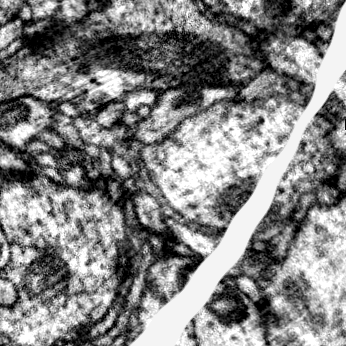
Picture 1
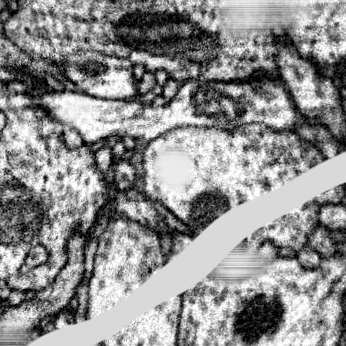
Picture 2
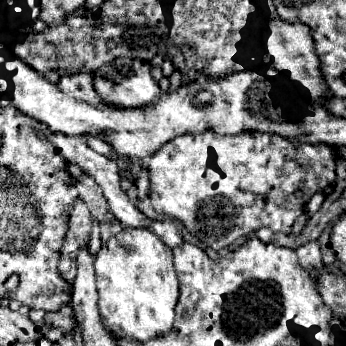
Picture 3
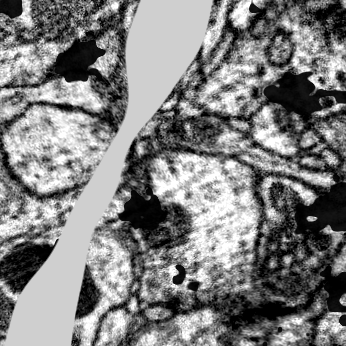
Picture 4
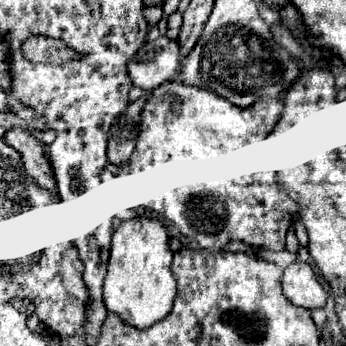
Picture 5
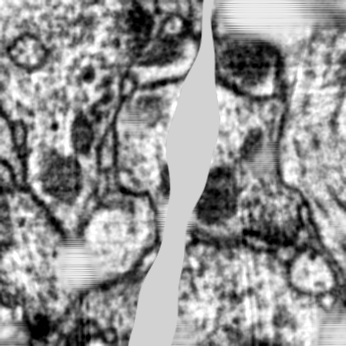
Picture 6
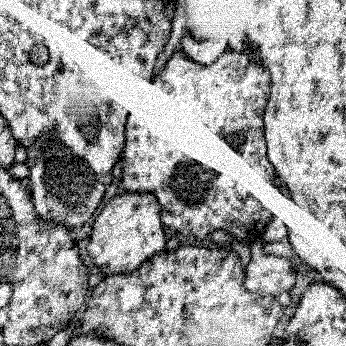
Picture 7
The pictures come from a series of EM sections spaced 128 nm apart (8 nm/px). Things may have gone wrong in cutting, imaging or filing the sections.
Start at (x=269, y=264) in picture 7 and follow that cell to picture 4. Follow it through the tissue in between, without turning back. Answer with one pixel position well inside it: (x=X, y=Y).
(x=114, y=327)

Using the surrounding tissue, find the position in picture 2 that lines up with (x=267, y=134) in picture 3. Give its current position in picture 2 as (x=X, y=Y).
(x=259, y=121)

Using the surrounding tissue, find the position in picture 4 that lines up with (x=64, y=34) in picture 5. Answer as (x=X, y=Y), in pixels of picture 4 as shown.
(x=298, y=51)

